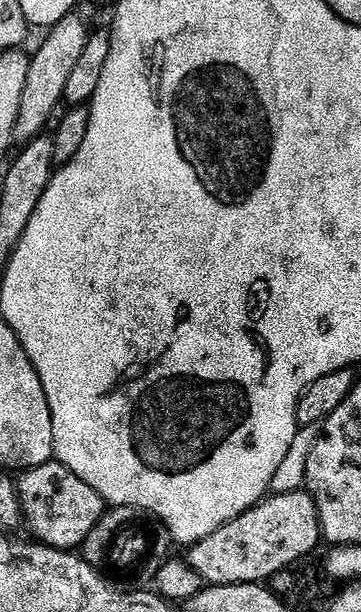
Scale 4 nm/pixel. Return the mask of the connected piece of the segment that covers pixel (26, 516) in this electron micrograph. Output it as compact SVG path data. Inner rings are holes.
M55 459L47 461L45 465L27 470L21 477L24 478L19 478L18 481L20 511L26 525L28 521L29 527L32 528L33 535L31 534L31 536L37 542L48 545L52 549L79 550L106 510L106 502L98 495L98 491L94 491L94 487L90 487L90 483L82 483L82 479L78 479L78 475L74 475L74 471L70 471Z

